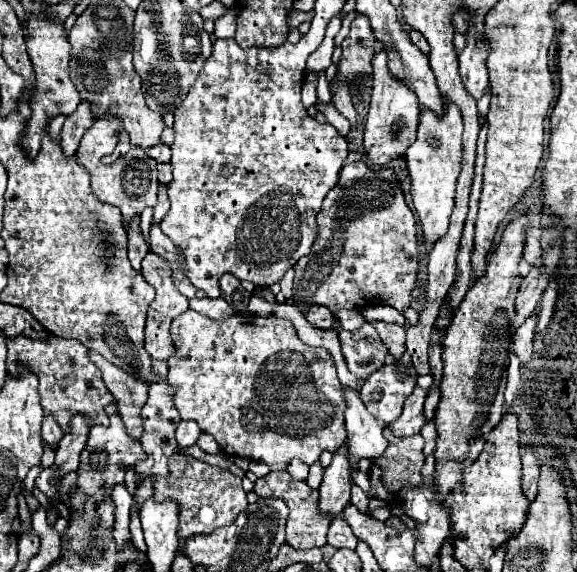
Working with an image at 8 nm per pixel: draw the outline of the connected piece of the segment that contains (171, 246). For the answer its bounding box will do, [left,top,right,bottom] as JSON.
[149,223,183,271]

